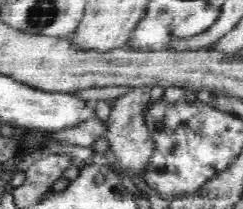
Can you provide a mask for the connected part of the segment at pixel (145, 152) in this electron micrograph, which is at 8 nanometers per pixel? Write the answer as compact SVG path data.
M139 86L131 88L128 93L117 98L112 103L112 112L107 121L107 129L103 136L108 140L108 146L112 156L116 158L113 164L124 176L134 174L140 176L145 168L145 162L152 156L153 140L149 134L149 128L145 123L145 112L148 102L150 102L150 90L152 86Z

